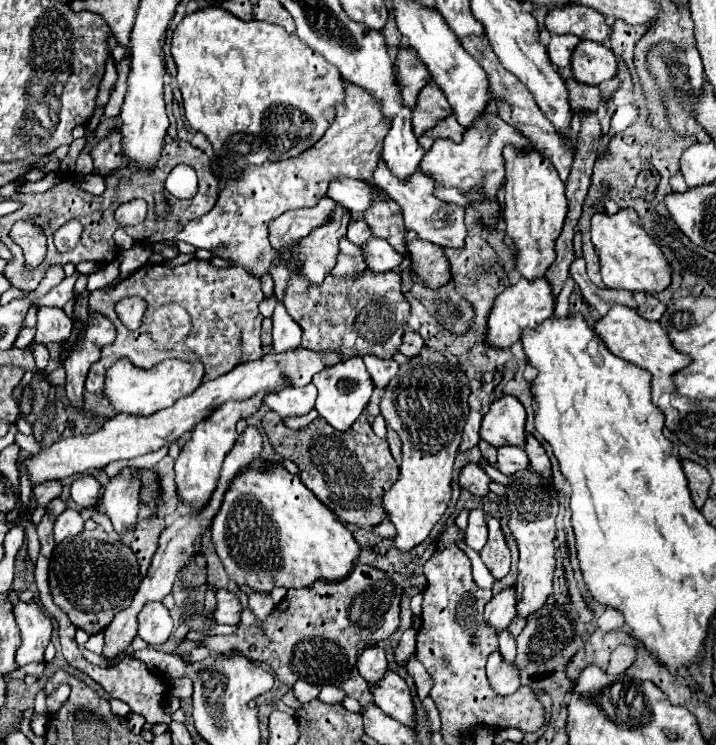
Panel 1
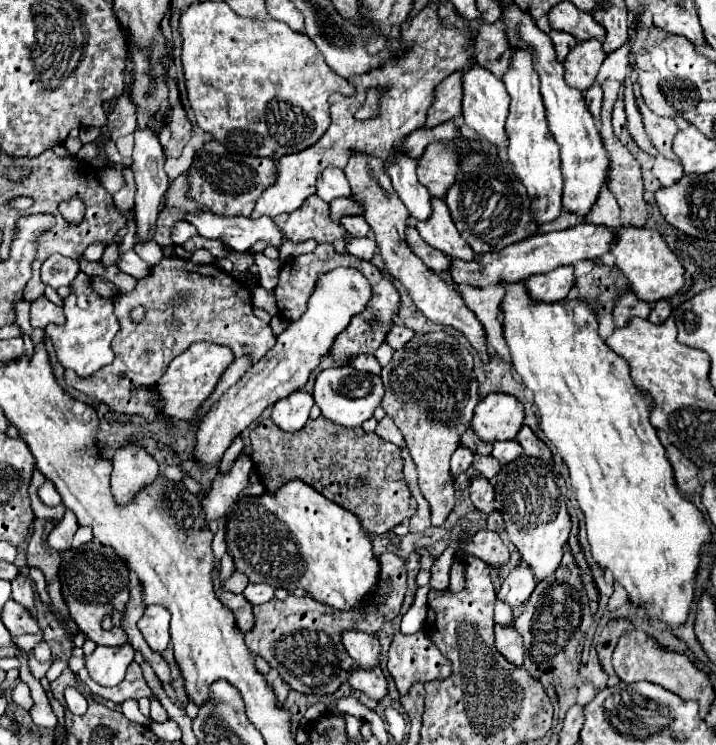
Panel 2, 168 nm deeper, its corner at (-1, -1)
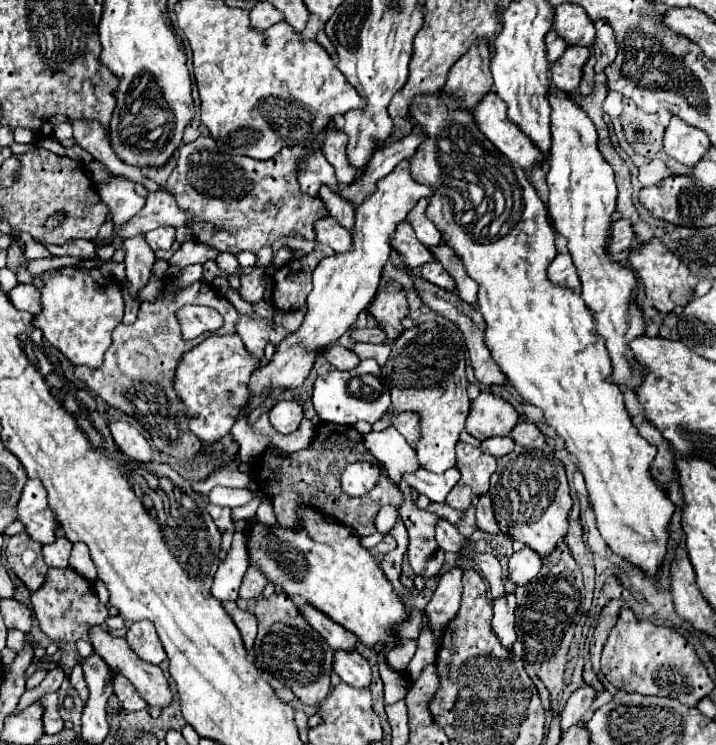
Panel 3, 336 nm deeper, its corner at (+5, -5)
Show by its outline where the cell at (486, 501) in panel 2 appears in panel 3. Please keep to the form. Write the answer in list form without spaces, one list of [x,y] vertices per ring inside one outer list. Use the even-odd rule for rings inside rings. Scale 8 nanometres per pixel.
[[[482,495],[482,497],[476,497],[476,523],[482,531],[488,531],[488,533],[498,533],[498,525],[496,525],[496,519],[494,519],[494,511],[492,511],[492,501],[488,495]]]

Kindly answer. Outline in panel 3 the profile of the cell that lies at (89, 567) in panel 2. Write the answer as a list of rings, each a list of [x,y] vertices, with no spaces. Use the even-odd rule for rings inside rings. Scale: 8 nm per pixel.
[[[90,627],[90,637],[88,641],[92,643],[94,651],[110,665],[112,673],[122,673],[134,687],[136,691],[148,701],[150,707],[166,707],[170,701],[172,701],[172,691],[168,687],[168,681],[162,673],[160,667],[156,665],[150,665],[146,661],[142,661],[126,643],[126,639],[118,639],[118,637],[112,637],[108,631],[104,631],[102,627]]]

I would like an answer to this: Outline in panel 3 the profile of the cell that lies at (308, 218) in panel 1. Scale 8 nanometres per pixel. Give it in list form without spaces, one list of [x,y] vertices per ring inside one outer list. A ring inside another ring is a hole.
[[[158,189],[148,193],[146,205],[128,221],[122,229],[122,237],[134,237],[140,233],[148,233],[158,227],[190,227],[194,213],[186,213],[186,209],[178,209],[174,197],[166,193],[166,189]]]

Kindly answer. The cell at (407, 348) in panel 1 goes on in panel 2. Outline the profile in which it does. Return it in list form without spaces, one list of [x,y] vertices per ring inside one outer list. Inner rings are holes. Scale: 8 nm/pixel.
[[[394,323],[394,325],[390,327],[388,335],[386,335],[386,343],[388,343],[392,349],[400,349],[400,347],[404,347],[404,343],[408,343],[408,341],[412,339],[412,335],[414,335],[412,329]]]

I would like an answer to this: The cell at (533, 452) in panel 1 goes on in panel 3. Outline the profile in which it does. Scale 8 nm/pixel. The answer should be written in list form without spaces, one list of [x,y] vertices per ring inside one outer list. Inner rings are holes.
[[[518,421],[518,425],[510,431],[510,437],[514,439],[514,443],[518,447],[524,449],[542,449],[544,447],[544,437],[538,431],[538,427],[534,423],[528,421]]]

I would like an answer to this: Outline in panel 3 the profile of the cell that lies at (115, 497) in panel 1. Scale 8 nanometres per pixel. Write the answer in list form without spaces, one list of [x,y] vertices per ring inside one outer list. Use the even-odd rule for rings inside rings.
[[[114,421],[110,423],[110,433],[120,453],[124,453],[126,457],[134,457],[136,461],[142,463],[150,461],[150,445],[136,427],[132,427],[126,421]]]

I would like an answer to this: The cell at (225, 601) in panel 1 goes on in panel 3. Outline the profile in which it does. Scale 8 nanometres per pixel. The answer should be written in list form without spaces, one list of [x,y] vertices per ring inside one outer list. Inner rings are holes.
[[[226,601],[226,603],[222,603],[222,605],[224,605],[224,609],[228,611],[228,615],[234,619],[236,627],[240,629],[246,649],[252,649],[254,637],[256,637],[256,617],[254,617],[252,613],[246,613],[246,611],[238,609],[238,605],[236,605],[234,601]]]

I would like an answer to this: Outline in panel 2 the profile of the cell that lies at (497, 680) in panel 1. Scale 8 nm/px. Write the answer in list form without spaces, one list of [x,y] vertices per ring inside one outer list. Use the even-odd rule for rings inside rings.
[[[514,621],[508,625],[494,625],[494,631],[496,631],[496,647],[500,649],[500,653],[520,667],[524,659],[524,647],[520,633],[514,629]]]

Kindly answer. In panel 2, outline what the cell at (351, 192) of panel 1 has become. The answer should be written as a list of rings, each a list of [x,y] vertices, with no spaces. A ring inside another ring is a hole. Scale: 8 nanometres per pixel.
[[[326,167],[322,171],[322,175],[318,177],[318,183],[316,183],[316,193],[326,201],[330,203],[332,199],[336,197],[348,197],[352,195],[350,191],[350,185],[344,177],[344,171],[338,169],[338,167]]]

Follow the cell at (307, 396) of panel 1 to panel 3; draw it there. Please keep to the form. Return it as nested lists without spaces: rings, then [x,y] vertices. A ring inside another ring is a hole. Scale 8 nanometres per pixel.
[[[278,401],[268,413],[268,417],[270,417],[272,427],[278,433],[288,435],[300,427],[300,421],[304,415],[302,415],[302,407],[296,401]]]

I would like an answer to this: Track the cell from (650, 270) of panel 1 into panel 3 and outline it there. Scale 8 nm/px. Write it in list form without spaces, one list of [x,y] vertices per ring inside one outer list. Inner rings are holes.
[[[650,239],[646,243],[642,243],[640,247],[632,249],[630,255],[628,255],[628,267],[640,275],[642,283],[644,283],[644,289],[646,289],[646,297],[652,299],[654,307],[660,311],[660,313],[670,313],[674,311],[676,305],[686,305],[690,299],[692,299],[692,289],[688,285],[688,269],[686,265],[674,255],[670,253],[662,243],[660,239]]]

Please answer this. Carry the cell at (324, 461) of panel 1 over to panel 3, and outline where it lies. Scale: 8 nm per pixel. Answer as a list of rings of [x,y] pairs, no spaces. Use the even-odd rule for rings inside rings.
[[[320,423],[316,427],[316,437],[312,443],[296,453],[282,453],[278,447],[268,447],[254,463],[252,463],[252,477],[258,485],[258,491],[262,491],[274,505],[276,517],[280,525],[296,525],[296,509],[300,505],[310,505],[320,509],[326,515],[332,515],[340,519],[344,525],[350,525],[358,531],[358,535],[372,535],[376,533],[374,519],[384,505],[400,507],[404,501],[404,495],[398,485],[394,485],[386,469],[382,469],[378,485],[364,497],[348,497],[340,491],[340,475],[342,471],[356,461],[366,463],[380,463],[366,447],[364,447],[364,435],[358,433],[350,425],[336,425],[336,423]]]

